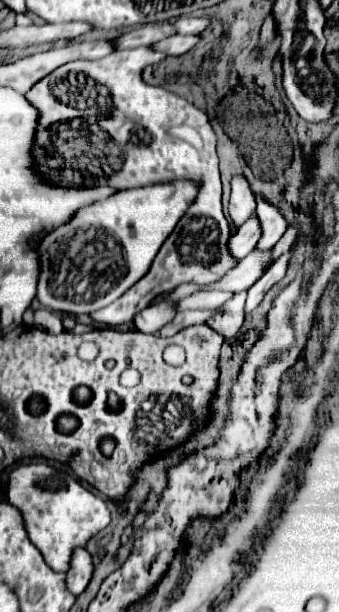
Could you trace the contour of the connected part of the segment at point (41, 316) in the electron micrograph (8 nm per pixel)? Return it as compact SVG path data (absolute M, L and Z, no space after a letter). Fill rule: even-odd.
M48 309L34 311L34 325L48 331L48 333L62 333L64 331L60 317Z

